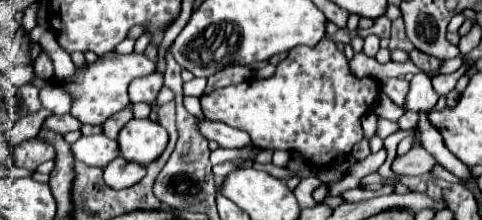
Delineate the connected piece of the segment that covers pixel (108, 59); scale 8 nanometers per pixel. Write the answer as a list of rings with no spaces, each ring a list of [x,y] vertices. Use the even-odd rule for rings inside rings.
[[[107,53],[97,59],[97,63],[87,65],[85,69],[77,69],[75,79],[67,85],[63,85],[71,95],[75,95],[71,115],[75,115],[81,123],[89,125],[103,125],[113,113],[121,111],[127,103],[127,87],[133,79],[151,75],[155,71],[155,63],[145,55],[145,53],[129,53],[129,55],[119,55],[119,53]]]

